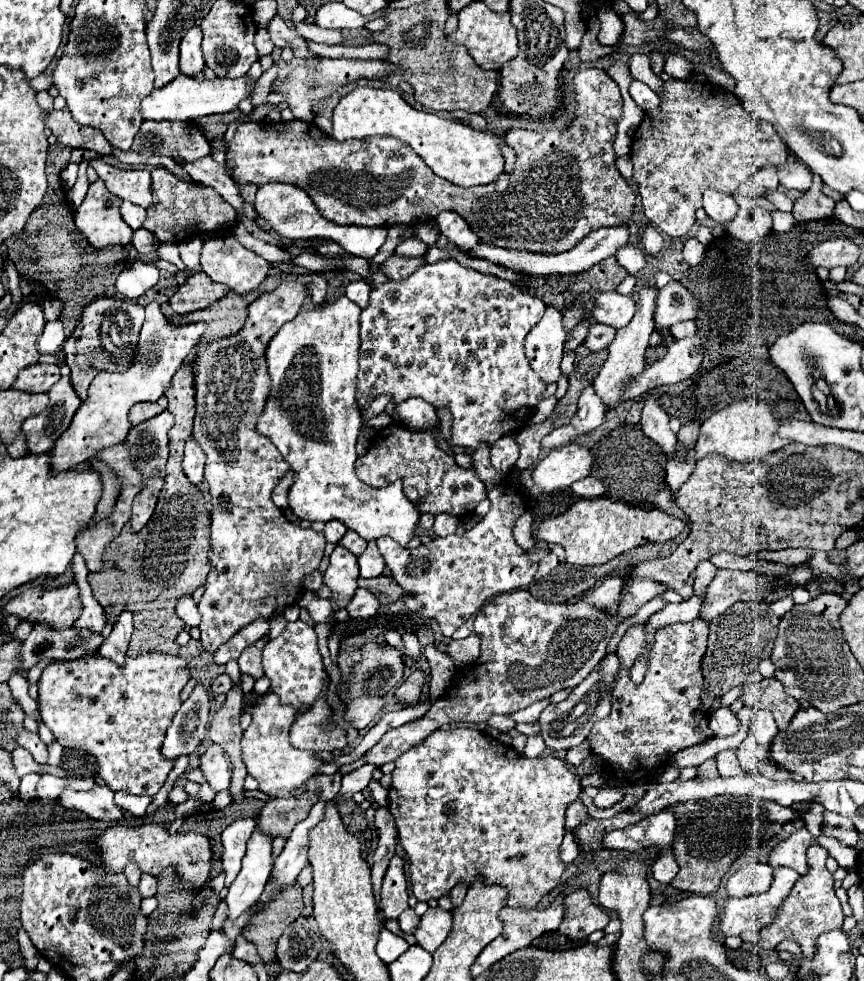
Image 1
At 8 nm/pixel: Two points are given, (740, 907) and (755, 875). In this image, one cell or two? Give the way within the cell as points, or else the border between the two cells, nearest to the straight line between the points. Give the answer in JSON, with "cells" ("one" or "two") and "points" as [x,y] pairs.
{"cells":"two","points":[[729,897],[747,898]]}

